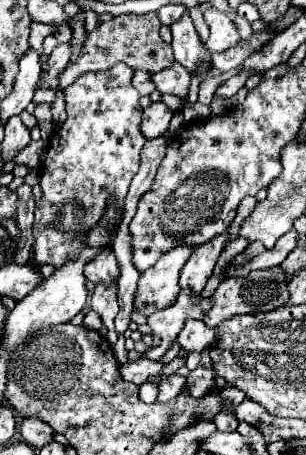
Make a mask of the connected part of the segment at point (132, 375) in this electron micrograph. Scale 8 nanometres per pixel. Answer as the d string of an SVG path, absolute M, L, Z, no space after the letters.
M141 358L137 362L127 362L119 368L121 378L125 378L127 382L133 382L137 386L141 386L143 382L147 382L151 376L157 376L161 372L163 364L161 362L153 362L147 358Z

